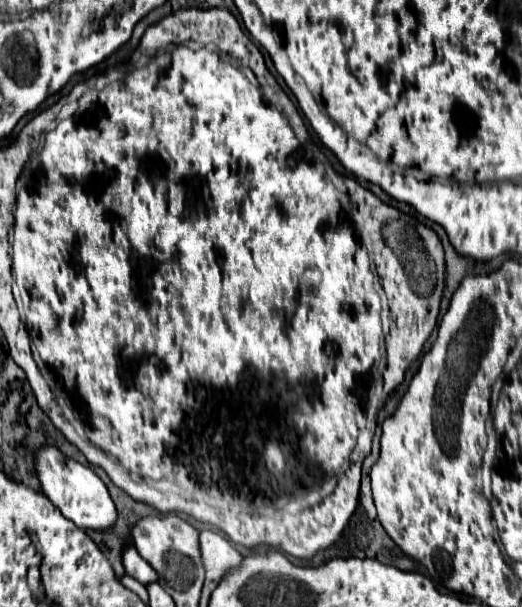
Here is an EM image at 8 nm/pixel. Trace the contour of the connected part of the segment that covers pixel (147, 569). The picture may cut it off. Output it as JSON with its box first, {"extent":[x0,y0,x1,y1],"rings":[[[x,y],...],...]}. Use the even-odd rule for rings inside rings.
{"extent":[123,543,157,585],"rings":[[[127,543],[123,549],[123,567],[125,567],[127,575],[131,575],[133,579],[137,579],[143,585],[157,581],[155,569],[151,569],[151,565],[147,565],[147,561],[143,561],[143,557],[139,557],[137,549],[131,543]]]}

